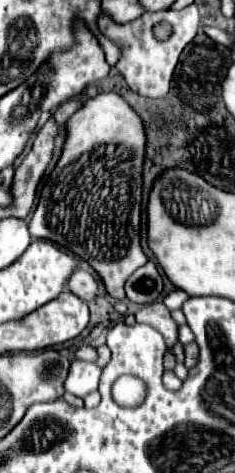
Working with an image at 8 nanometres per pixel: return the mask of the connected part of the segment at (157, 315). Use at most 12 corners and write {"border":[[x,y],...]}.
{"border":[[162,302],[142,306],[136,320],[154,326],[168,348],[178,342],[178,324]]}

